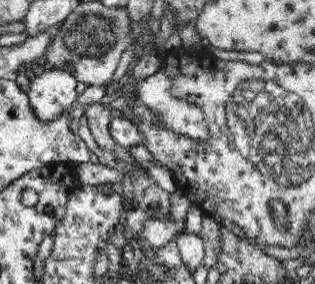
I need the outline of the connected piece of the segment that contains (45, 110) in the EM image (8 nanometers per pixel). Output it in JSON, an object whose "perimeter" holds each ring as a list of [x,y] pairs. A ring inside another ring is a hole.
{"perimeter":[[[47,70],[30,82],[27,91],[32,113],[43,123],[59,119],[77,100],[77,81],[71,72]]]}

